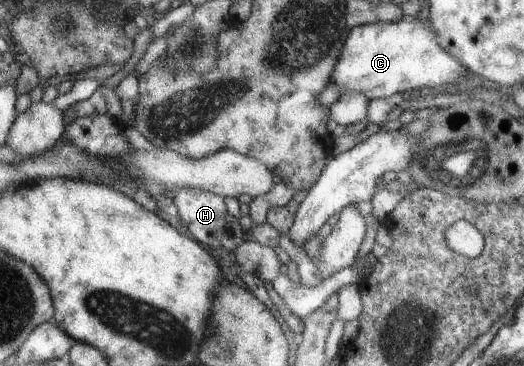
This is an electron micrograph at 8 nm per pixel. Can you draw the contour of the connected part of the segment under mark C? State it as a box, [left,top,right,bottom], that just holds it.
[333,16,470,101]

